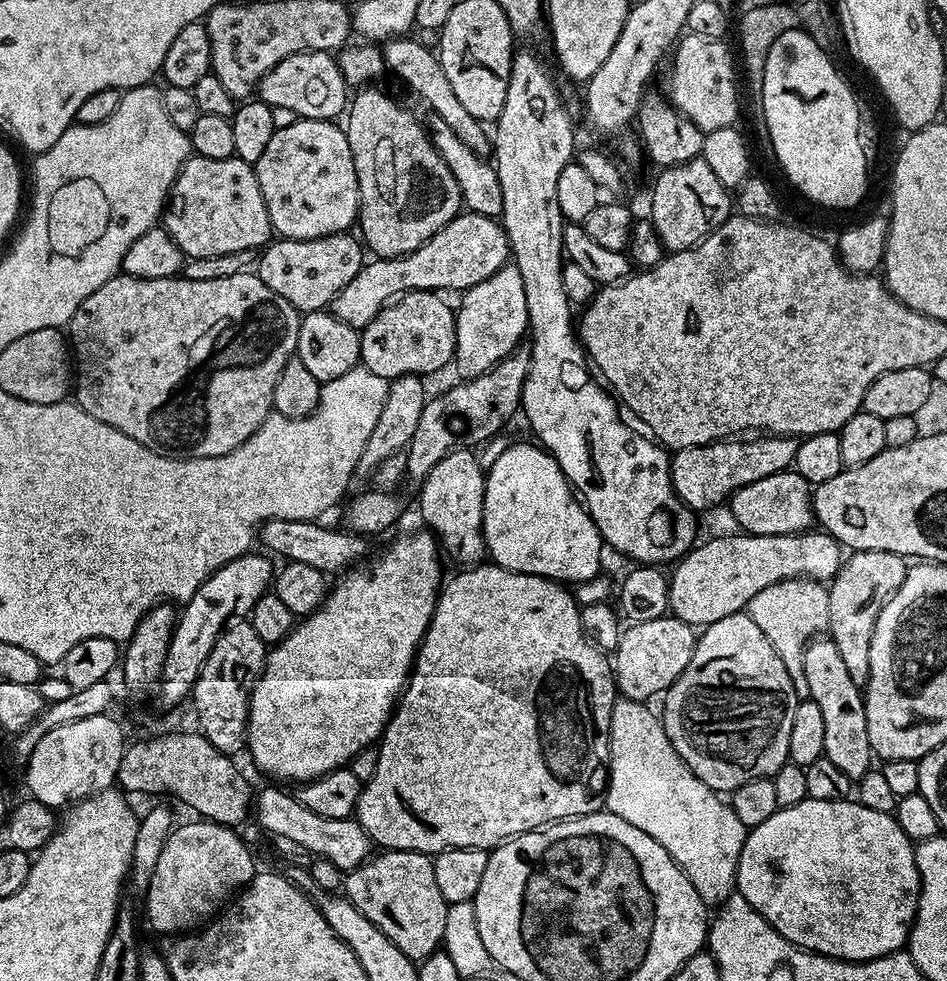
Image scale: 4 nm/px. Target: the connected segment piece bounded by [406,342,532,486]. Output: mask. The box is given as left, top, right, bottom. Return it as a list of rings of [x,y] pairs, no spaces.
[[[521,342],[504,360],[496,363],[496,367],[484,372],[481,376],[461,379],[461,384],[456,384],[453,388],[448,388],[445,392],[440,392],[436,397],[425,399],[422,418],[418,418],[418,427],[414,429],[414,438],[408,445],[406,451],[408,454],[408,475],[409,481],[413,480],[416,486],[424,483],[426,474],[446,458],[446,454],[457,448],[475,449],[477,446],[483,446],[489,440],[499,437],[500,432],[512,420],[512,415],[519,413],[522,408],[524,398],[524,383],[526,374],[530,370],[530,358],[532,357],[531,347],[527,343]]]

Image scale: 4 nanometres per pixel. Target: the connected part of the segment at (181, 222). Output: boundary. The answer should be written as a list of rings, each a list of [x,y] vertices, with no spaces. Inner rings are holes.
[[[195,154],[189,156],[178,178],[172,183],[172,191],[168,194],[168,202],[162,213],[162,227],[188,258],[210,258],[214,254],[260,250],[274,236],[255,167],[242,162],[236,155],[230,158],[202,158]]]

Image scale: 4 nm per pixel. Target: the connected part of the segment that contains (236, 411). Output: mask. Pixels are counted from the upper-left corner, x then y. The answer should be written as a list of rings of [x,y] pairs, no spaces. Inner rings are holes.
[[[245,270],[238,274],[230,274],[230,278],[210,278],[210,282],[194,282],[175,276],[147,280],[146,278],[134,278],[127,274],[117,274],[114,278],[110,278],[110,282],[106,282],[106,286],[98,286],[98,290],[94,290],[94,294],[90,294],[90,298],[86,298],[86,302],[82,302],[82,306],[78,306],[78,310],[74,310],[74,318],[66,325],[66,332],[70,337],[70,351],[74,357],[75,403],[79,404],[82,410],[86,410],[86,414],[98,418],[98,422],[106,422],[106,426],[114,426],[114,430],[122,430],[122,434],[134,438],[134,442],[142,442],[142,446],[163,456],[178,456],[181,460],[214,458],[222,454],[230,454],[230,450],[242,446],[242,442],[246,442],[246,438],[250,438],[254,434],[254,430],[258,430],[258,426],[262,426],[262,422],[273,411],[274,385],[278,383],[278,374],[282,374],[282,366],[286,366],[286,362],[290,362],[290,358],[296,354],[298,330],[302,319],[301,313],[297,312],[294,306],[290,306],[290,302],[286,302],[286,298],[282,298],[282,294],[274,294],[274,290],[270,290],[270,286],[266,286],[266,282],[262,282],[259,275],[252,273],[251,276],[250,273],[251,271]]]

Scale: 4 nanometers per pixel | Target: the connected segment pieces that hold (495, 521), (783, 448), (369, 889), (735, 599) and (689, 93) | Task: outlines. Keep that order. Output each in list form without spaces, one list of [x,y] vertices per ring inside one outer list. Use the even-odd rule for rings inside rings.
[[[509,443],[508,449],[498,454],[496,461],[487,469],[484,481],[484,546],[487,555],[501,568],[531,576],[545,576],[547,580],[575,586],[601,575],[600,531],[551,452],[544,451],[539,443],[531,443]]]
[[[760,434],[757,440],[725,438],[712,444],[677,448],[671,457],[672,485],[678,498],[687,508],[701,510],[727,501],[742,486],[758,482],[758,478],[770,478],[770,474],[793,467],[797,441],[791,436]]]
[[[384,850],[379,854],[359,864],[357,868],[347,873],[343,877],[343,895],[348,897],[348,901],[357,908],[402,954],[406,954],[413,962],[425,960],[431,952],[437,951],[441,947],[444,931],[446,930],[446,914],[449,904],[442,898],[438,890],[438,881],[434,879],[434,866],[432,856],[422,852],[401,852],[399,850]]]
[[[809,530],[806,532],[795,532],[789,536],[750,536],[747,534],[735,534],[736,536],[716,536],[713,540],[708,540],[697,543],[693,547],[692,551],[686,556],[681,556],[678,563],[675,565],[676,568],[673,572],[670,572],[670,579],[668,582],[668,611],[671,615],[678,617],[682,622],[691,624],[693,626],[707,626],[718,622],[718,618],[726,618],[730,614],[735,612],[745,611],[751,605],[754,594],[758,594],[762,590],[766,590],[766,586],[774,586],[778,582],[783,580],[819,580],[821,582],[831,581],[832,577],[835,576],[836,571],[840,568],[842,563],[841,545],[837,544],[836,539],[823,530]]]
[[[684,34],[671,53],[667,99],[705,133],[733,127],[740,112],[740,100],[736,97],[736,68],[732,65],[732,52],[726,45],[724,40]]]

